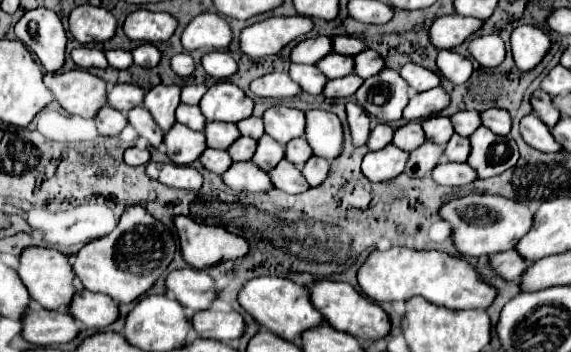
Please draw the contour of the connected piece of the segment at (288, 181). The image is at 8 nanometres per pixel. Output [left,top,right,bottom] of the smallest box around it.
[268,159,310,193]

